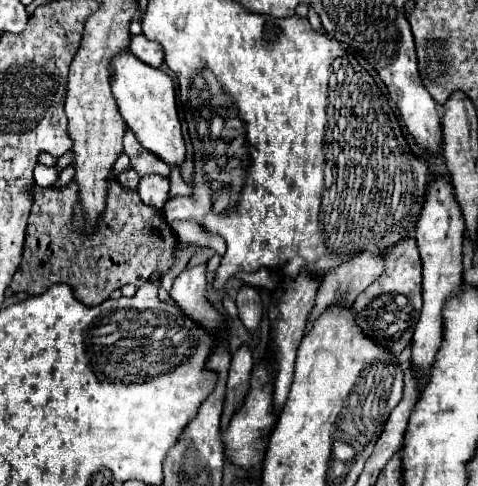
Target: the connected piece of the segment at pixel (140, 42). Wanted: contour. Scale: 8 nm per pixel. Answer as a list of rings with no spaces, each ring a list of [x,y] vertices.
[[[143,34],[133,36],[129,48],[131,48],[131,52],[133,52],[141,62],[145,62],[145,64],[149,64],[149,66],[153,66],[153,68],[159,68],[159,66],[163,64],[163,56],[165,56],[165,54],[163,54],[163,50],[161,50],[161,44],[145,38]]]

